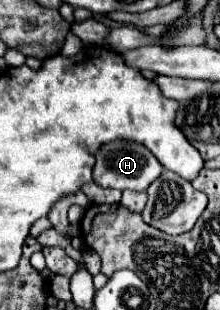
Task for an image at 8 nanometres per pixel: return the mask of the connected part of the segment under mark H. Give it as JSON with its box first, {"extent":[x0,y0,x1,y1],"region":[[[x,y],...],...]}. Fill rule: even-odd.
{"extent":[93,140,163,192],"region":[[[113,140],[113,142],[101,144],[101,148],[95,152],[93,182],[99,184],[101,188],[143,192],[161,172],[163,172],[163,166],[159,164],[159,160],[143,144],[137,144],[133,140]]]}

